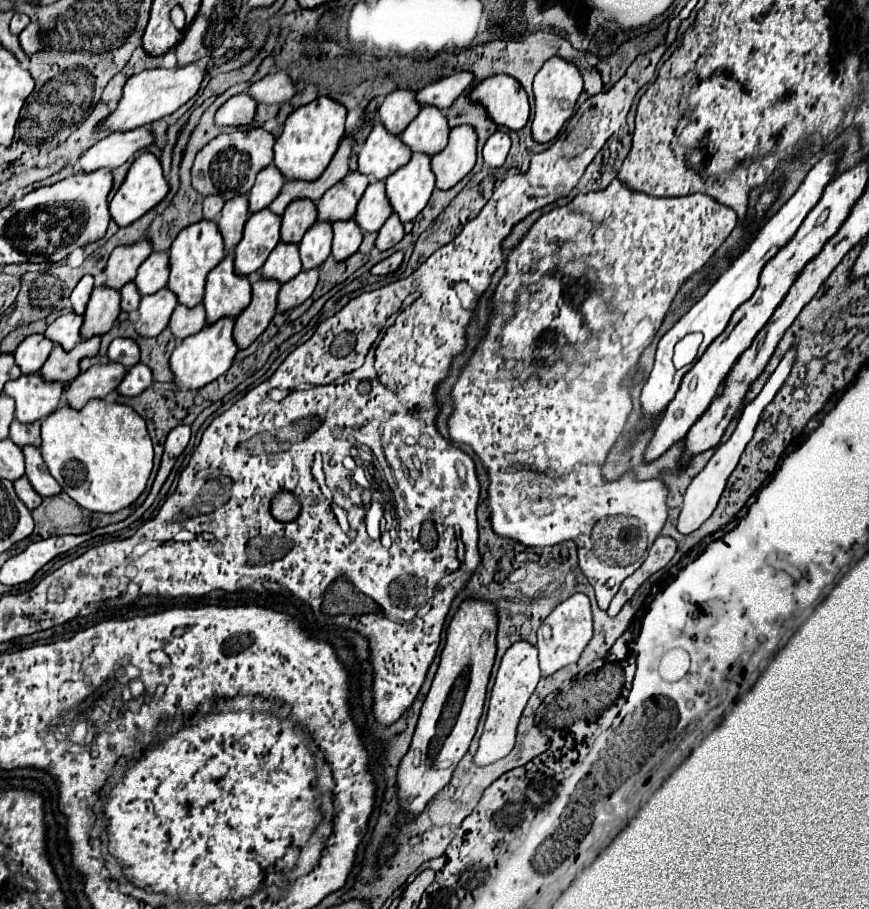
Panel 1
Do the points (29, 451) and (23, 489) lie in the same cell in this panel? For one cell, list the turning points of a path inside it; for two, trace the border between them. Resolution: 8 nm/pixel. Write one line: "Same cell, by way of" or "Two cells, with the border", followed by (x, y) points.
Two cells, with the border (25, 475), (26, 478), (30, 481), (32, 488), (34, 488), (34, 490), (43, 498)

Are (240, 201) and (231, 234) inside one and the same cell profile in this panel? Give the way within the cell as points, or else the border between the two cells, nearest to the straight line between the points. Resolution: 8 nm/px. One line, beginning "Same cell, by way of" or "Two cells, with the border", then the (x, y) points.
Same cell, by way of (232, 218)

